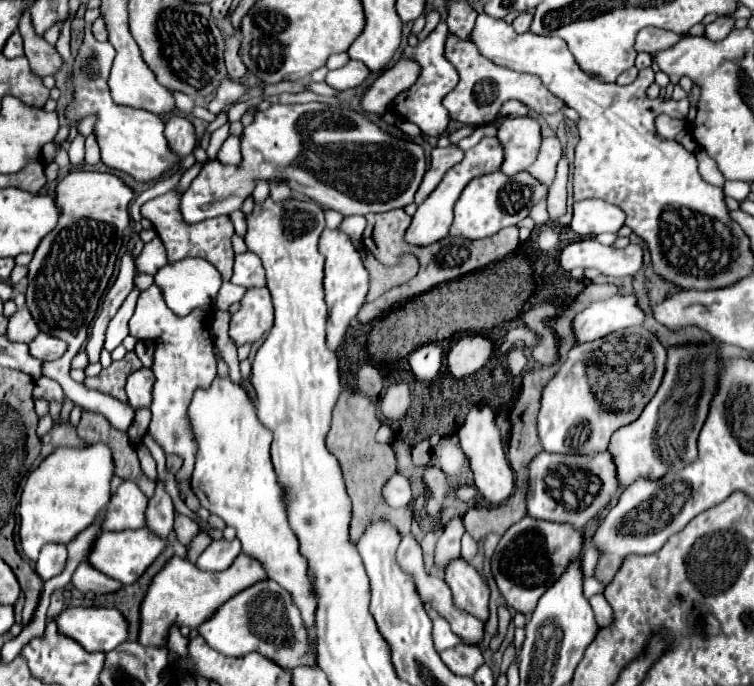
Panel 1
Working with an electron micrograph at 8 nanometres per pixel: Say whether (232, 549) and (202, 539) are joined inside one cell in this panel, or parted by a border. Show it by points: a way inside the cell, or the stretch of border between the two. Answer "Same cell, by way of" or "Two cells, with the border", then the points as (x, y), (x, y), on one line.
Two cells, with the border (195, 563), (200, 557), (202, 557), (204, 549), (206, 549), (211, 540)

